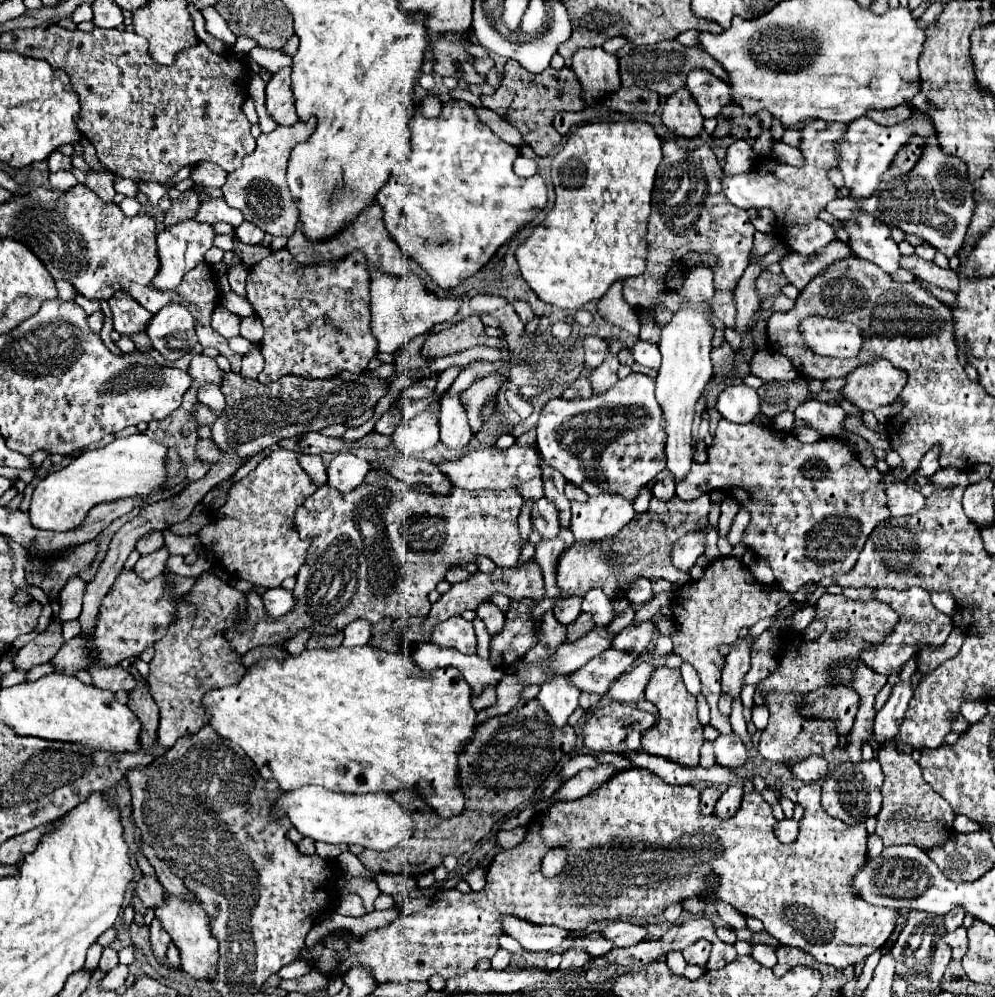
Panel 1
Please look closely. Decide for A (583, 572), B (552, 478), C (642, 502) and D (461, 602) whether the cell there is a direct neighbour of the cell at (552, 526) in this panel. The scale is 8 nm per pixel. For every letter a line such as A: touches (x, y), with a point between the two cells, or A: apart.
A: apart
B: touches (555, 508)
C: apart
D: apart

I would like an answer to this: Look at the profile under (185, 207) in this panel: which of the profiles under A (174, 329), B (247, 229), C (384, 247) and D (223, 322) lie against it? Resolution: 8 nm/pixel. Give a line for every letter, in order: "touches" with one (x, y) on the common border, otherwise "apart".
A: apart
B: apart
C: apart
D: apart

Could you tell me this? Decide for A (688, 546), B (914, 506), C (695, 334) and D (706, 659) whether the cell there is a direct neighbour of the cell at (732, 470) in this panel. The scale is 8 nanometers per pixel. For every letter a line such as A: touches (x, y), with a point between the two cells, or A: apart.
A: apart
B: touches (886, 502)
C: touches (686, 474)
D: touches (783, 589)

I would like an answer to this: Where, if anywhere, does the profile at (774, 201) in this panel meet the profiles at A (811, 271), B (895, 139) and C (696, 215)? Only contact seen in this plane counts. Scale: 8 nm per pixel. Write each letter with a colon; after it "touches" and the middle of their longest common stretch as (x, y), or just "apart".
A: touches (814, 252)
B: touches (835, 143)
C: touches (729, 199)

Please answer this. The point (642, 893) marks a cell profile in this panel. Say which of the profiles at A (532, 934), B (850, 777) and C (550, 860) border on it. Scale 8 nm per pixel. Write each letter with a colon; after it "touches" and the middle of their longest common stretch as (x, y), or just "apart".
A: touches (530, 922)
B: touches (830, 814)
C: touches (546, 854)

